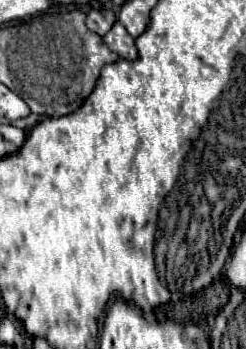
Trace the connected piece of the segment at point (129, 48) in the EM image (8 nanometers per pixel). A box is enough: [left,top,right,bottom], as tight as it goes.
[103,22,137,60]

